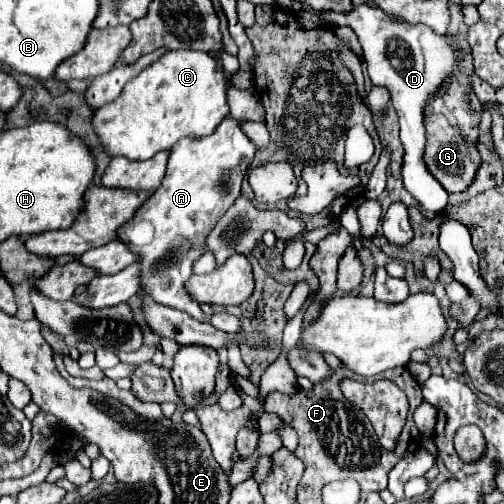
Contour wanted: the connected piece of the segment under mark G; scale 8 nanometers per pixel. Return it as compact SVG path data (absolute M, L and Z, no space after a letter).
M433 115L425 117L427 129L427 169L435 175L435 179L445 187L447 193L461 193L471 185L475 171L479 167L479 151L475 145L467 145L457 129L453 129L445 117Z

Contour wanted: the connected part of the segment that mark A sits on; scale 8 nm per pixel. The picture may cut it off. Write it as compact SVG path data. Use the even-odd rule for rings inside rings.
M225 117L223 123L209 137L185 137L171 147L167 173L161 187L153 197L137 211L133 221L125 223L119 231L119 239L127 241L129 249L141 255L143 291L157 303L187 311L199 321L207 321L213 327L239 333L241 319L229 313L205 315L197 301L185 289L185 281L193 275L193 261L205 253L205 235L215 227L217 219L239 197L241 181L249 169L257 147L241 131L241 125L233 117Z

